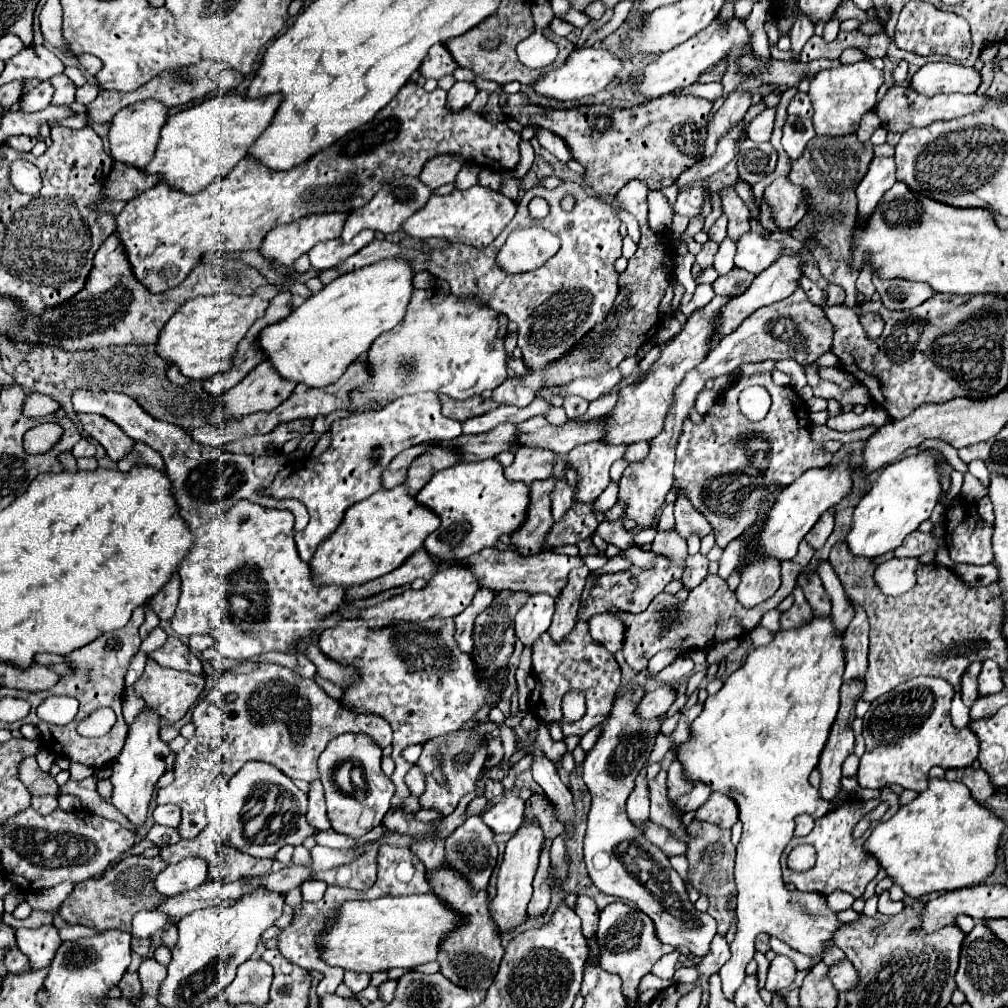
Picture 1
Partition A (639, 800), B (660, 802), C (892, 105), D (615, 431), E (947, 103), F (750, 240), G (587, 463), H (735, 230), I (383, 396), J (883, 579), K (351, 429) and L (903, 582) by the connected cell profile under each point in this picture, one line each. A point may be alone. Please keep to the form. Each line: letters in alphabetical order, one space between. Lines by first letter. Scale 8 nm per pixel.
A
B
C E
D
F
G
H
I
J L
K

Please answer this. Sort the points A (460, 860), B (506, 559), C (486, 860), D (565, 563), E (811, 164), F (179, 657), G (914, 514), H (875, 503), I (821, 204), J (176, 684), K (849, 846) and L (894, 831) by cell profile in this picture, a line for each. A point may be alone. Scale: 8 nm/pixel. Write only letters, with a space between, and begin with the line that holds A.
A C
B D
E I
F
G H
J
K
L

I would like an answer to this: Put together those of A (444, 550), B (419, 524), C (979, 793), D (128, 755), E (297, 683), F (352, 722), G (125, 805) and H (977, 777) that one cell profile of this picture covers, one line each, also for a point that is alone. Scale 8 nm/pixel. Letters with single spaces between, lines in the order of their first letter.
A
B
C H
D G
E F

